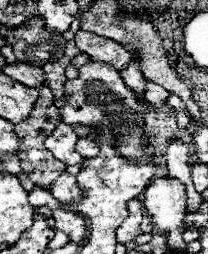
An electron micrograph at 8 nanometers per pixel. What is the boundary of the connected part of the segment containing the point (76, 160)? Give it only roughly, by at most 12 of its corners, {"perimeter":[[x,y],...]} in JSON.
{"perimeter":[[60,122],[46,150],[64,164],[82,164],[74,150],[78,136]]}

